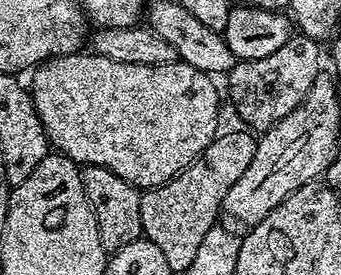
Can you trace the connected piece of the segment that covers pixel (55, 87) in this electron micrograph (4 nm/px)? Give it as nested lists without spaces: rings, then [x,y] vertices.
[[[79,52],[48,58],[33,74],[34,79],[28,82],[30,99],[34,101],[51,147],[77,162],[79,167],[108,168],[108,172],[116,172],[120,180],[128,180],[128,184],[142,192],[172,180],[185,166],[192,165],[220,130],[215,79],[181,60],[149,66]]]

